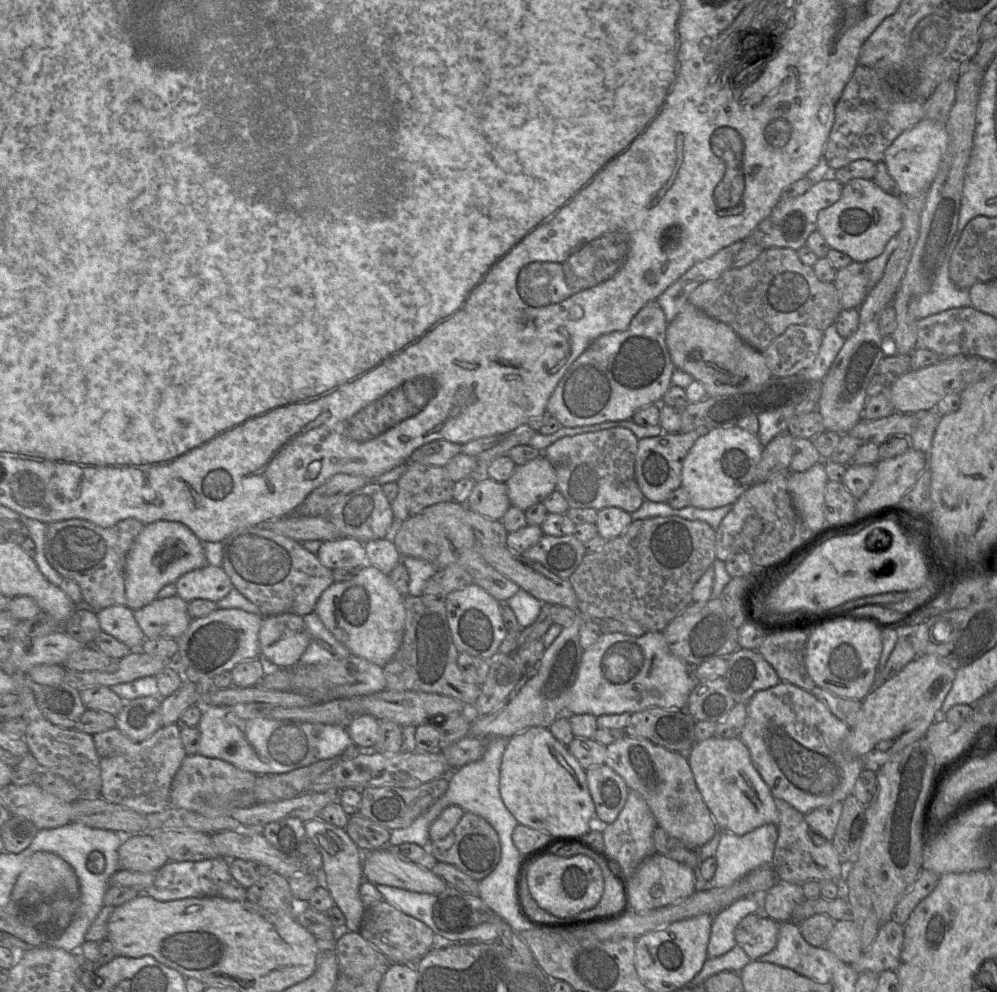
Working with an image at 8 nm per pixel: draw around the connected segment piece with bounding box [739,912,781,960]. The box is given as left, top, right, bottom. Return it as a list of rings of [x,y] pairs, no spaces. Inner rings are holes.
[[[762,912],[760,919],[753,925],[751,939],[739,944],[751,960],[757,960],[775,948],[780,923]]]

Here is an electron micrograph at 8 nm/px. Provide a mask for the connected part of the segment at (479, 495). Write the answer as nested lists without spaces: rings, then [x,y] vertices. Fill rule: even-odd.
[[[487,476],[478,477],[466,505],[490,520],[501,521],[511,506],[506,483]]]

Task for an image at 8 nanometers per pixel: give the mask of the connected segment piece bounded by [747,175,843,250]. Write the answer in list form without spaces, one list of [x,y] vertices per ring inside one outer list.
[[[832,175],[814,182],[804,194],[780,200],[770,215],[758,224],[747,239],[754,241],[763,249],[788,247],[797,250],[805,246],[809,235],[817,230],[819,211],[836,203],[842,196],[842,192],[843,185]]]

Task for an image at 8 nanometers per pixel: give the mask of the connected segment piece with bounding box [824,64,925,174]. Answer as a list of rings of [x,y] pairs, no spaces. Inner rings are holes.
[[[858,64],[835,107],[835,118],[825,150],[831,174],[859,159],[884,160],[886,149],[905,130],[925,118],[925,102],[905,98],[886,80],[886,74]]]

